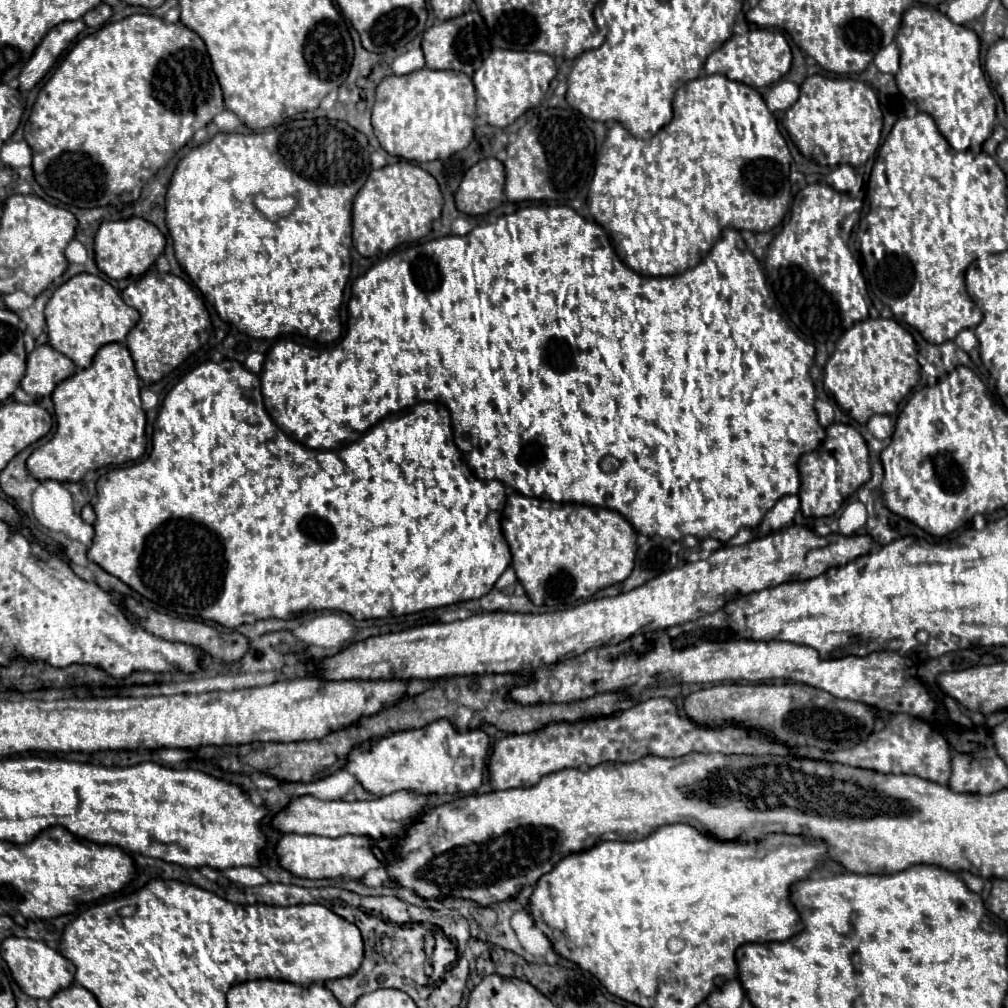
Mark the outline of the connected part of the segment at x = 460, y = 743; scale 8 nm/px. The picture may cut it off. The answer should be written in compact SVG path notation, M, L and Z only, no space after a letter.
M448 720L432 722L420 730L404 730L378 742L364 742L350 752L346 770L374 796L414 790L422 794L474 792L480 788L490 752L490 738L484 730L458 732Z

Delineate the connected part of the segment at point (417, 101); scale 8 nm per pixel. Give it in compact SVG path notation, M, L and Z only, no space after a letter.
M422 68L406 76L386 76L376 88L372 126L380 146L398 158L414 162L444 160L464 150L474 138L476 92L464 72Z

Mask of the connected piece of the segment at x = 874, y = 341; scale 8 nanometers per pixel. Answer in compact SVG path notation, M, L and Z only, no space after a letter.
M862 320L854 324L850 330L842 334L842 338L836 344L834 354L826 362L826 376L824 376L824 388L826 392L836 400L840 408L844 408L856 422L866 424L870 416L874 414L894 414L898 410L898 404L902 398L918 384L920 380L920 364L916 360L916 344L908 330L904 330L896 320Z

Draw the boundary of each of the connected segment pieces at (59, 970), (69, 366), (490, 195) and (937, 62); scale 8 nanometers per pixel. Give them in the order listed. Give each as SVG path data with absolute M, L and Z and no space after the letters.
M6 938L2 942L2 958L8 962L8 968L18 982L18 986L32 998L52 998L56 992L68 988L74 982L76 968L72 964L72 976L70 976L70 960L64 958L60 952L52 950L46 942L42 940L32 940L32 938Z
M50 344L36 346L28 354L28 368L20 382L24 392L32 396L32 400L50 396L52 390L66 378L74 374L76 366L62 352L54 350Z
M484 158L474 164L464 174L454 198L456 208L468 216L498 208L504 200L504 164L496 158Z
M914 6L906 10L902 18L902 28L896 36L896 44L900 52L900 70L895 75L895 81L904 98L916 104L920 112L926 112L936 120L938 130L954 150L970 150L975 153L981 151L995 126L996 106L993 90L982 71L980 40L976 32L968 30L966 26L954 24L936 8Z

